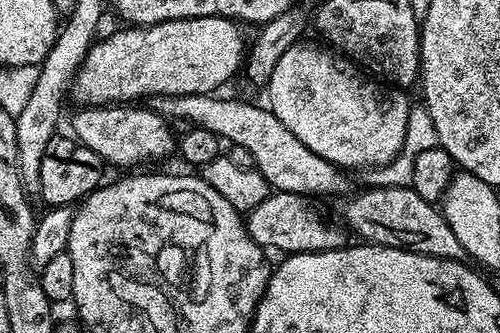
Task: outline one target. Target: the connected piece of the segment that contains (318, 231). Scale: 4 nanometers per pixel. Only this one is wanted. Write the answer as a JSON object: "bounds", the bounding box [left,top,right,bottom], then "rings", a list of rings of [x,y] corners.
{"bounds":[245,191,347,254],"rings":[[[271,191],[270,196],[264,198],[264,202],[260,202],[260,206],[245,213],[248,234],[262,249],[275,248],[276,251],[282,252],[281,254],[327,252],[333,248],[347,247],[347,233],[341,227],[338,229],[332,221],[325,220],[321,210],[314,204],[317,203],[308,196]]]}

